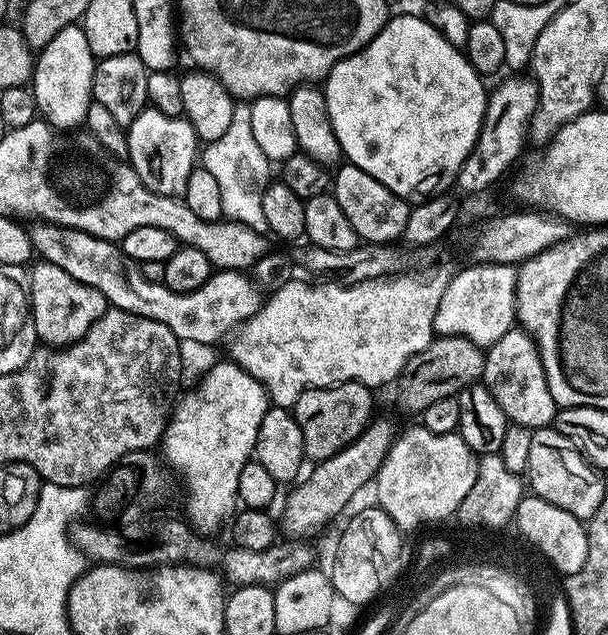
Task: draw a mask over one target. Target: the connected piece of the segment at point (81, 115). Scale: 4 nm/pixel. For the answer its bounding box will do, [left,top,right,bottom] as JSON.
[32,24,96,131]

